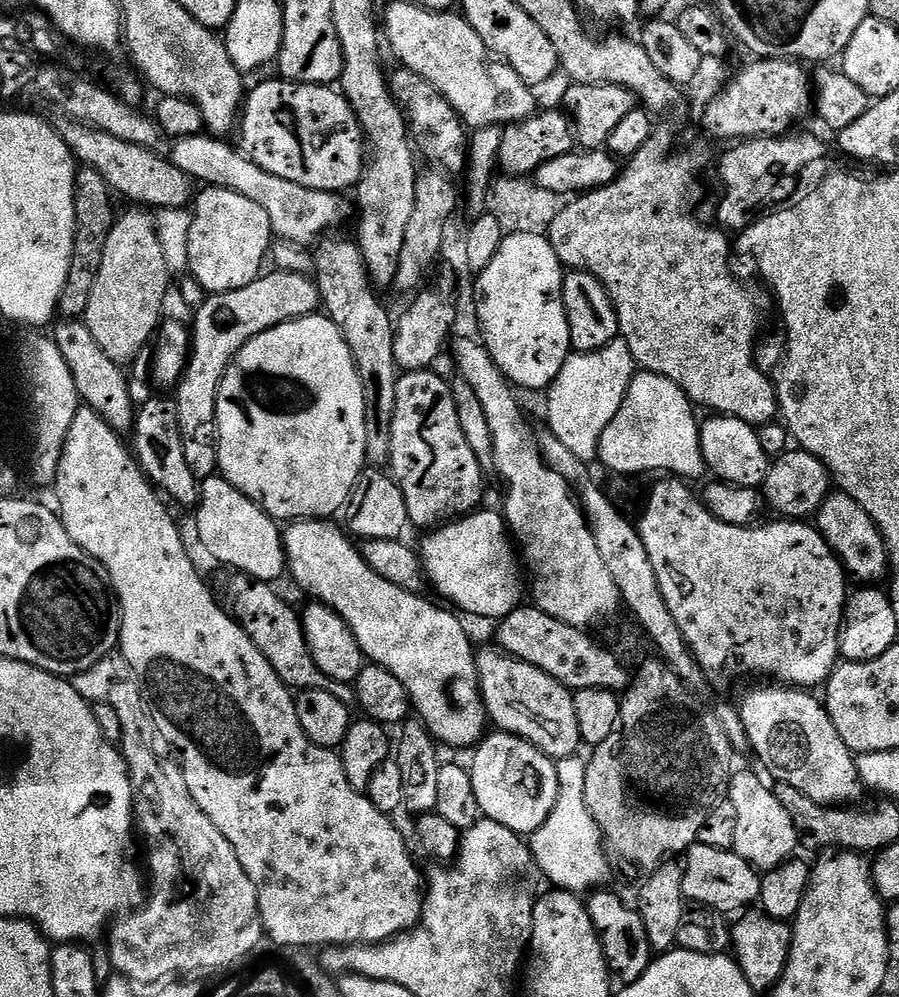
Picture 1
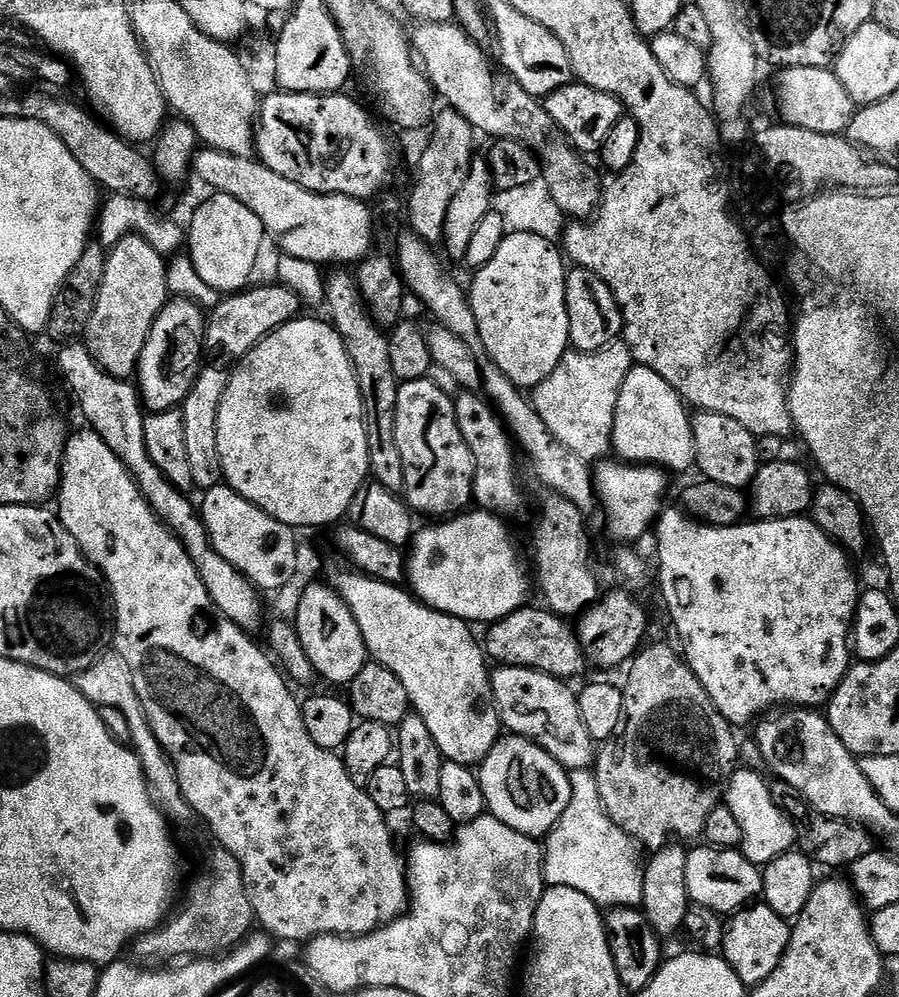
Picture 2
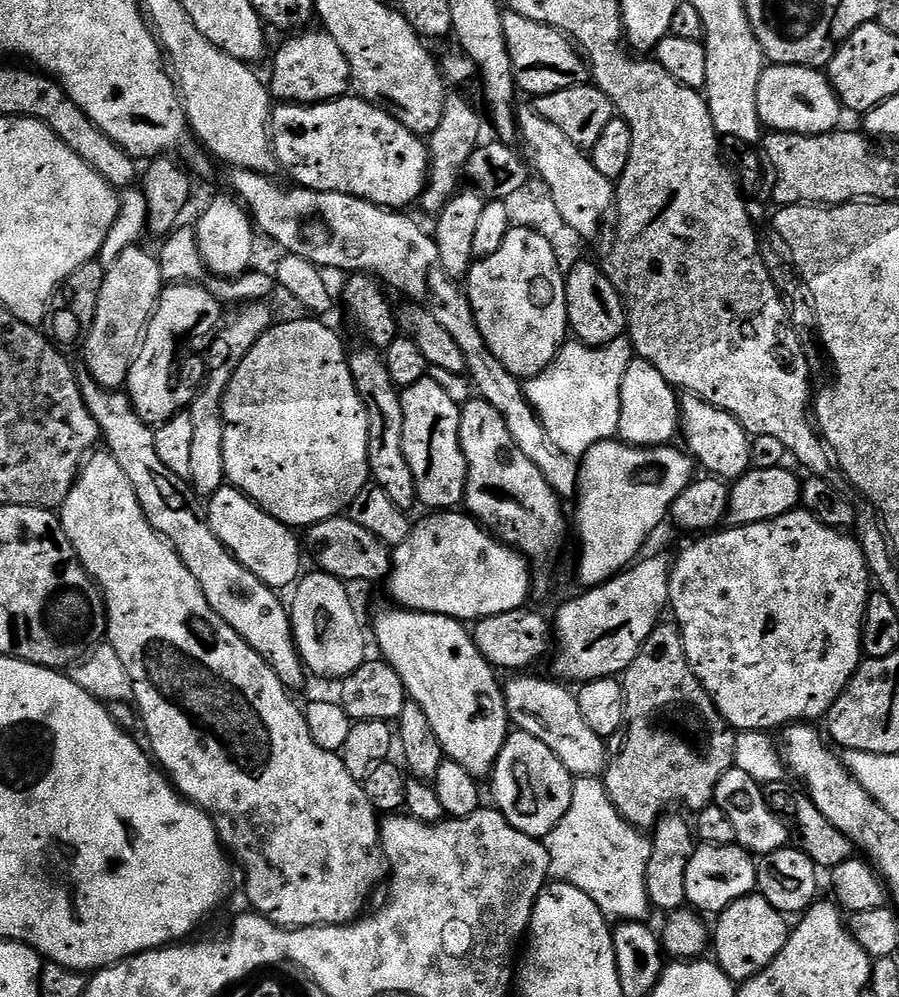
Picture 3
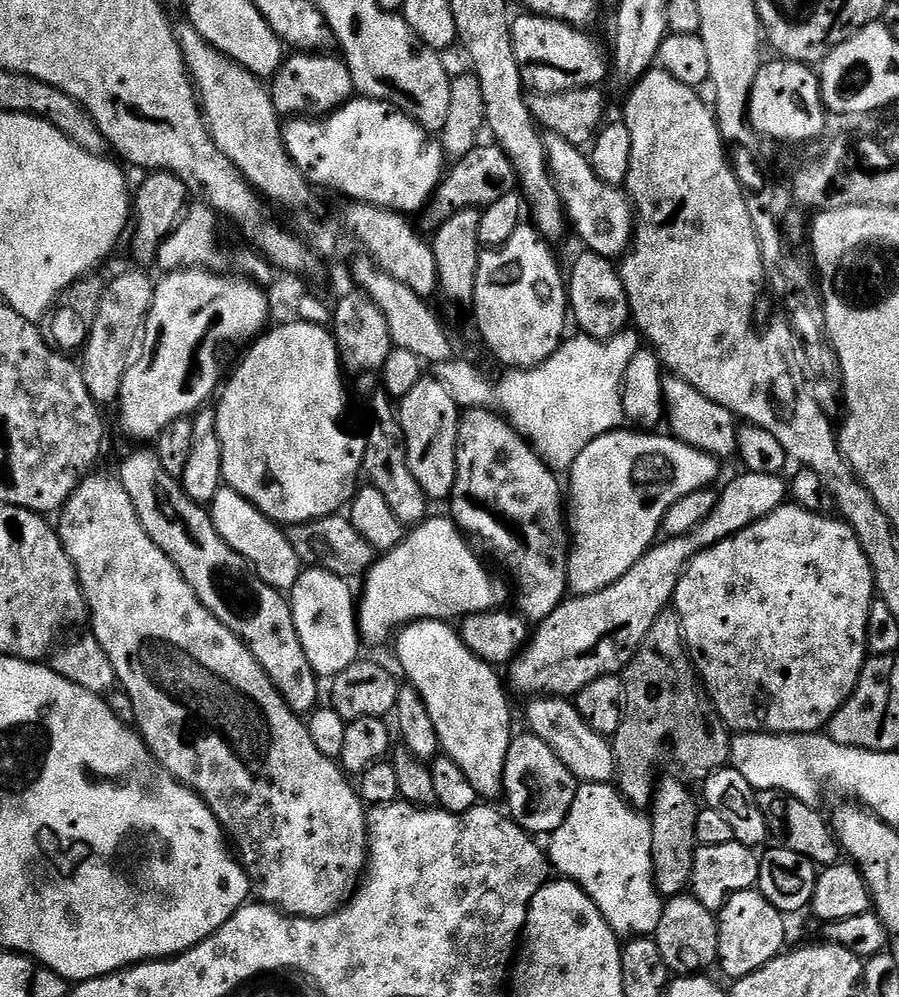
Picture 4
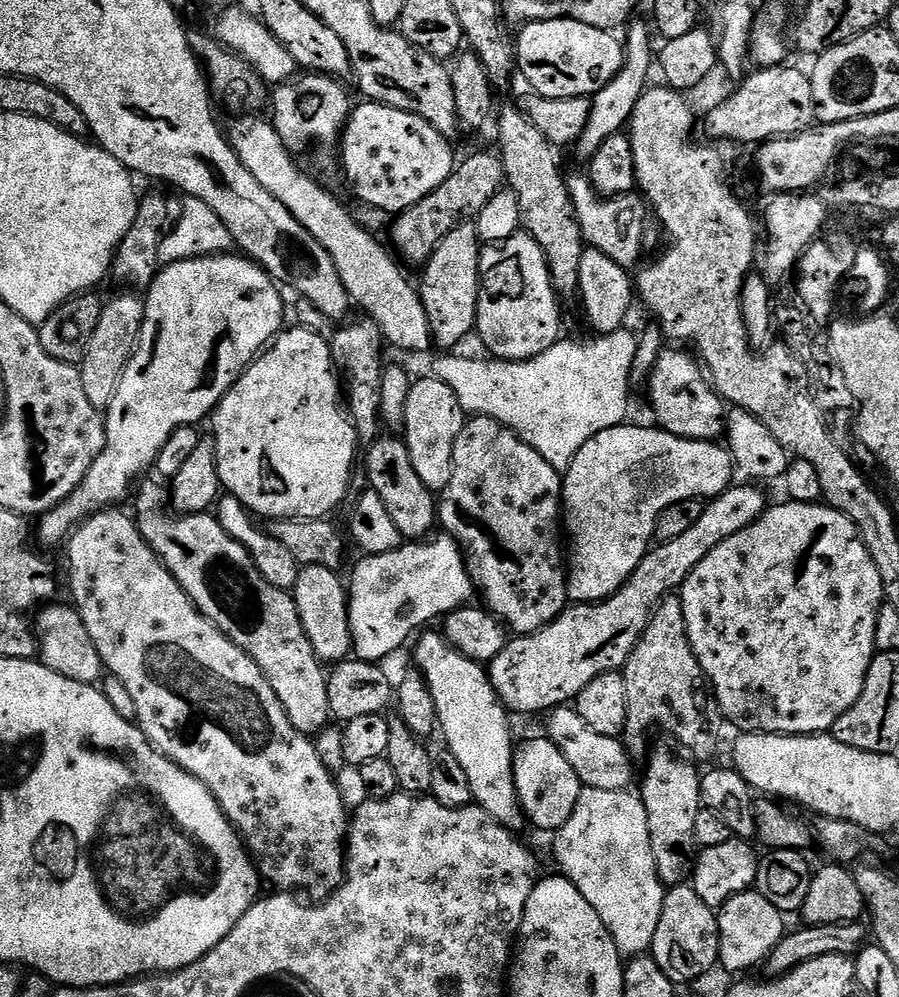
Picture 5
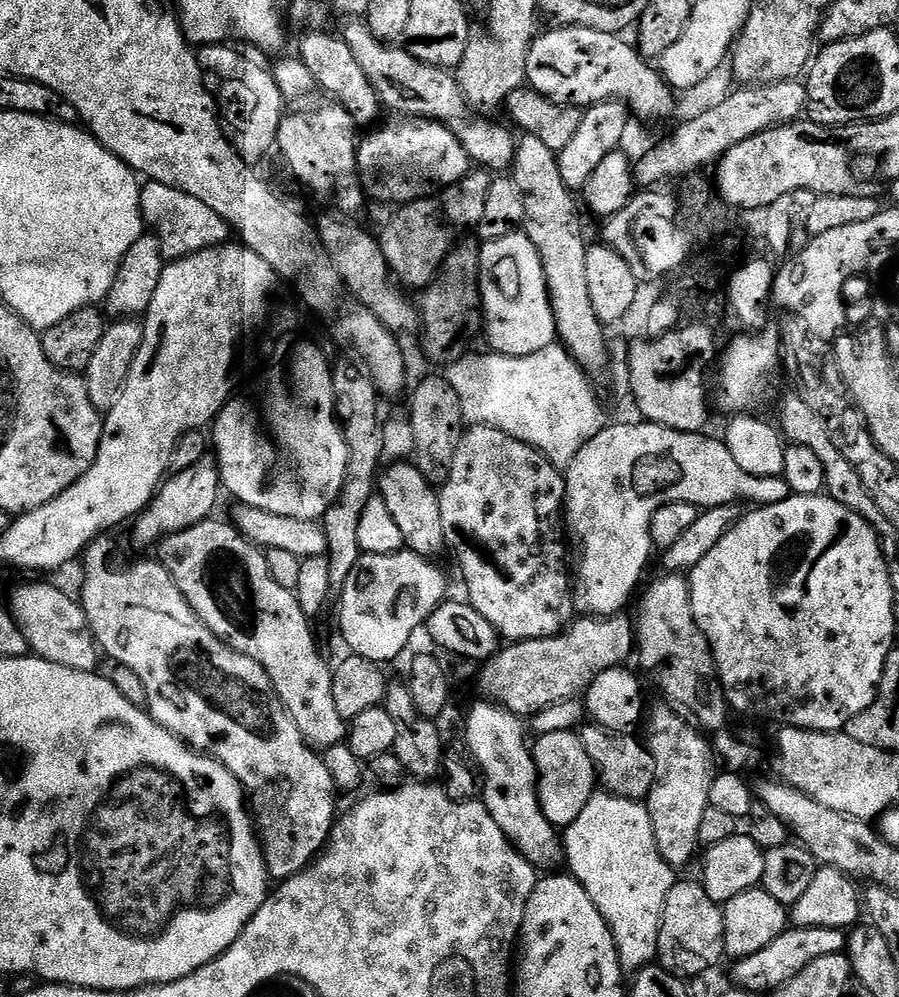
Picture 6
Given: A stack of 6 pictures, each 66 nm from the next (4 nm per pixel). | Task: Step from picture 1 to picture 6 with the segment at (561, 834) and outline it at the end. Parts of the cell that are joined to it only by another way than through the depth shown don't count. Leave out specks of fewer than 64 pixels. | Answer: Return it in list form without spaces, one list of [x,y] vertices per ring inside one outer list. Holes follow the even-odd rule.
[[[593,791],[590,802],[574,818],[569,828],[563,829],[562,843],[566,868],[590,894],[590,902],[598,906],[598,914],[606,922],[618,950],[620,970],[625,974],[641,972],[657,959],[659,927],[662,926],[663,910],[667,895],[678,881],[677,873],[662,858],[658,842],[654,838],[654,826],[650,822],[647,803],[627,800],[612,792]]]

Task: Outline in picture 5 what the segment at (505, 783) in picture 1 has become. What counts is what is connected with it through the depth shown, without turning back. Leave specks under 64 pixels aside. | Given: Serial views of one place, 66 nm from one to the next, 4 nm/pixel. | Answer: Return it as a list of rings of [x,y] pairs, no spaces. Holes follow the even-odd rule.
[[[551,738],[543,739],[528,740],[521,748],[519,745],[515,749],[512,773],[527,823],[536,828],[545,828],[552,834],[568,821],[570,814],[574,814],[582,785],[574,766],[570,766],[566,760],[566,754]]]

